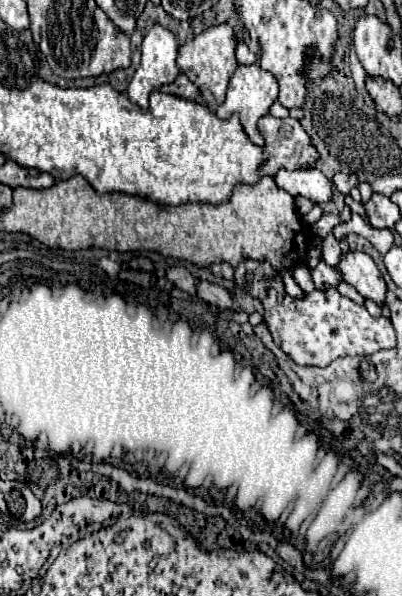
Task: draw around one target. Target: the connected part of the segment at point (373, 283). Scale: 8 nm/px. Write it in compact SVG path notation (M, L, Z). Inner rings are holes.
M347 251L341 255L337 269L343 275L343 281L353 285L363 297L373 299L377 305L385 301L385 281L375 265L375 261L363 251Z

